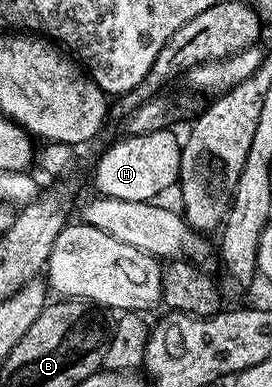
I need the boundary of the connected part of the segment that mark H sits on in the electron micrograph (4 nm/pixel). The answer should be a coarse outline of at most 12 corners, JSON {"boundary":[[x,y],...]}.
{"boundary":[[171,128],[124,135],[93,168],[99,196],[151,202],[179,182]]}

